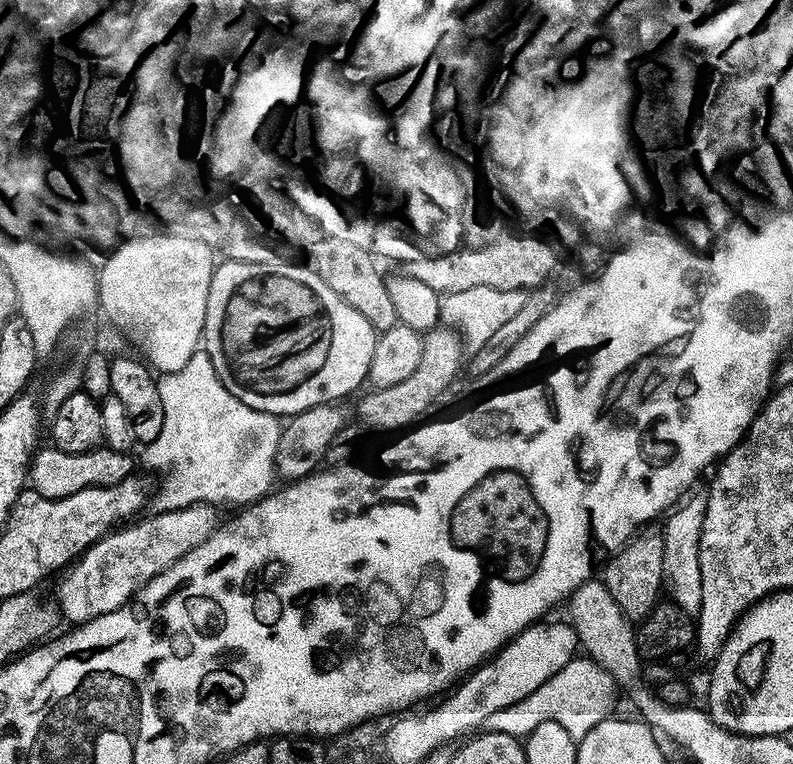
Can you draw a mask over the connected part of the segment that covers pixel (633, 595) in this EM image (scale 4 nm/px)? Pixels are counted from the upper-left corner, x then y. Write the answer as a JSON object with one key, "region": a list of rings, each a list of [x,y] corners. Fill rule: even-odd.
{"region":[[[656,522],[649,523],[641,527],[640,531],[609,559],[613,560],[604,568],[604,573],[602,573],[604,584],[629,621],[643,621],[661,599],[660,587],[665,587],[666,584],[663,568],[663,544],[663,527]]]}

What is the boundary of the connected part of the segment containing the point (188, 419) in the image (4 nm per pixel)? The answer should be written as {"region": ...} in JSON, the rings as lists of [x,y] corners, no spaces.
{"region":[[[203,348],[196,350],[182,370],[163,373],[158,379],[161,395],[162,431],[154,442],[142,449],[142,460],[152,470],[168,470],[162,490],[153,495],[151,507],[155,513],[172,512],[194,504],[221,506],[228,504],[242,508],[263,499],[275,487],[277,448],[283,436],[283,423],[277,416],[264,411],[254,411],[234,397],[219,380],[212,359]]]}

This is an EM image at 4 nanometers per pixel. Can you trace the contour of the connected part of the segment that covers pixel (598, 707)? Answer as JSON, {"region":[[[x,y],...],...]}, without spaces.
{"region":[[[575,656],[570,662],[546,680],[533,694],[514,706],[490,714],[483,722],[485,732],[506,733],[517,738],[527,737],[544,721],[558,722],[576,743],[584,740],[594,726],[609,719],[615,712],[618,685],[613,676],[587,656]]]}

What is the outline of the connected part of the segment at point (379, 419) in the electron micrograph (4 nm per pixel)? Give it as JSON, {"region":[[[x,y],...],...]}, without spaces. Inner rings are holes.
{"region":[[[437,326],[423,337],[423,342],[422,358],[416,363],[414,374],[394,386],[380,388],[361,398],[359,423],[369,429],[381,428],[384,432],[392,433],[407,429],[415,425],[423,417],[420,415],[451,386],[456,371],[462,368],[462,347],[456,332],[447,326]]]}

